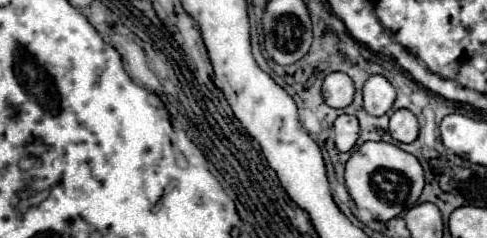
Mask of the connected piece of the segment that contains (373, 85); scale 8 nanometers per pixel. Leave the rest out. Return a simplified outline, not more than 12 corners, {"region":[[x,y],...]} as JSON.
{"region":[[386,77],[364,83],[364,109],[370,115],[390,111],[396,91]]}

